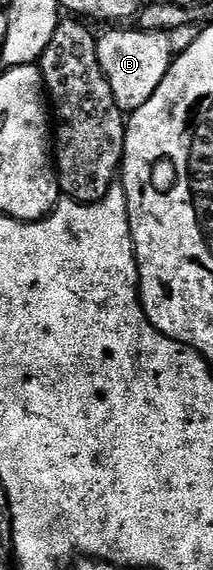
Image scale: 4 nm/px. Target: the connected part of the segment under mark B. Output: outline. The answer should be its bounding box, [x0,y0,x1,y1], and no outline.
[97,31,175,114]

